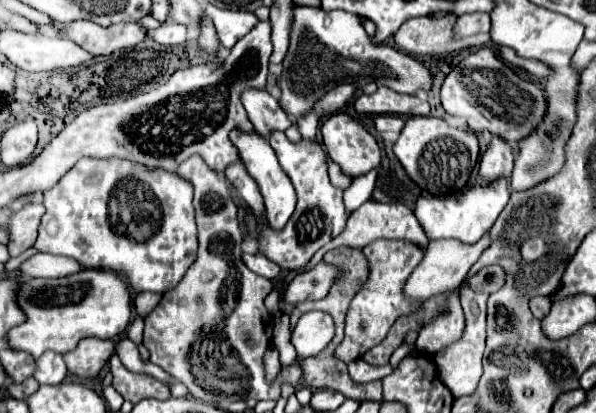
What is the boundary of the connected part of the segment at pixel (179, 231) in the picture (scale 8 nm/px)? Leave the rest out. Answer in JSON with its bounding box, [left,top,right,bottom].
[32,158,198,292]

